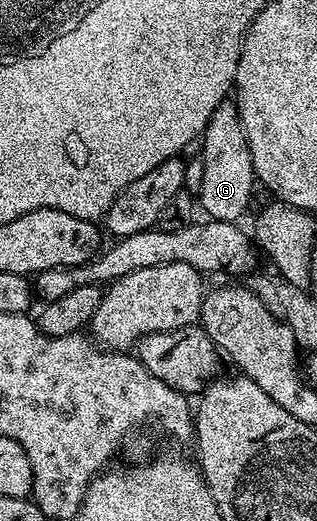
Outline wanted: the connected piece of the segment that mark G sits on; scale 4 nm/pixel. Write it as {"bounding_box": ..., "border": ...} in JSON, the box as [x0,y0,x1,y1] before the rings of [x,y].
{"bounding_box":[197,99,257,221],"border":[[[234,99],[222,100],[213,110],[201,137],[203,144],[203,173],[199,176],[197,204],[212,220],[238,221],[239,215],[251,204],[251,191],[257,188],[253,158],[241,122],[239,105]]]}

